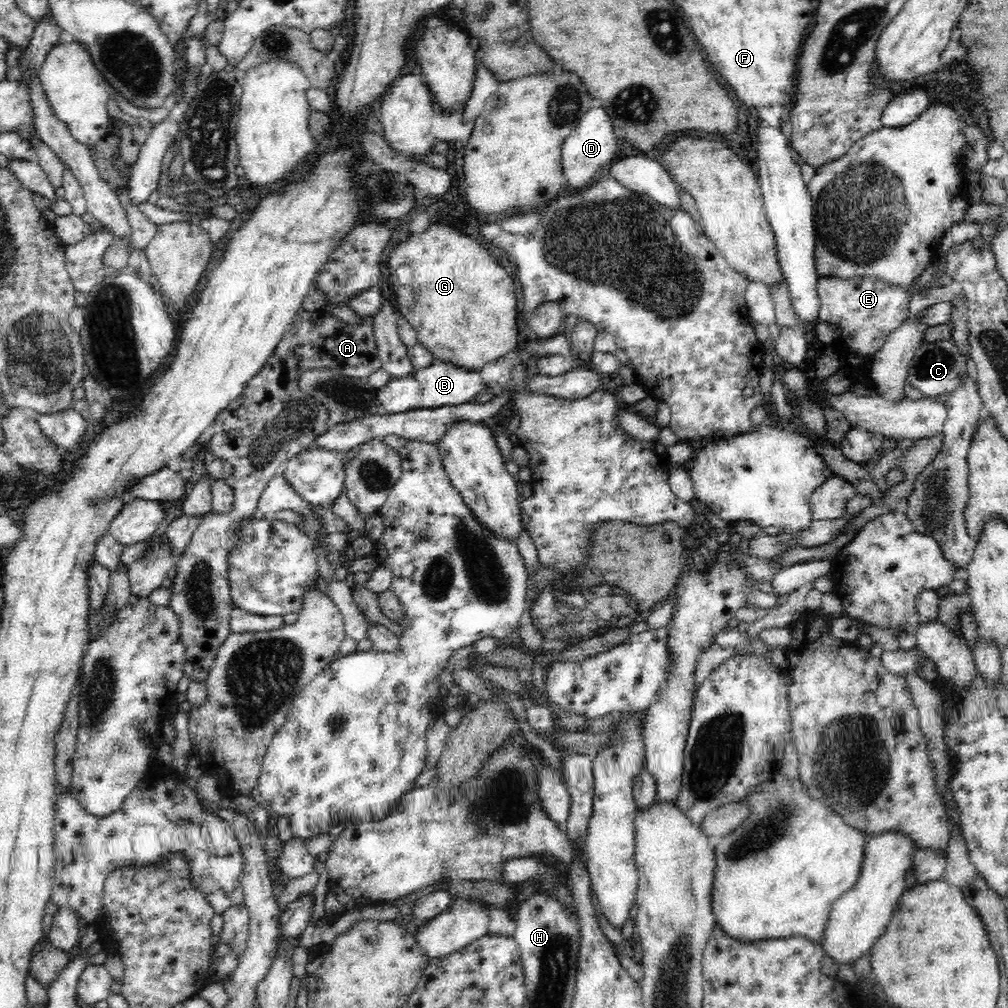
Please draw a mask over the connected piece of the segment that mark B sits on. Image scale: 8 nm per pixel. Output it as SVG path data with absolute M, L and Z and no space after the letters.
M435 359L432 366L416 369L410 376L392 378L382 388L378 388L376 394L378 395L378 402L386 411L390 414L396 414L419 408L458 406L459 404L473 402L473 398L486 390L480 372L458 368L451 363Z

